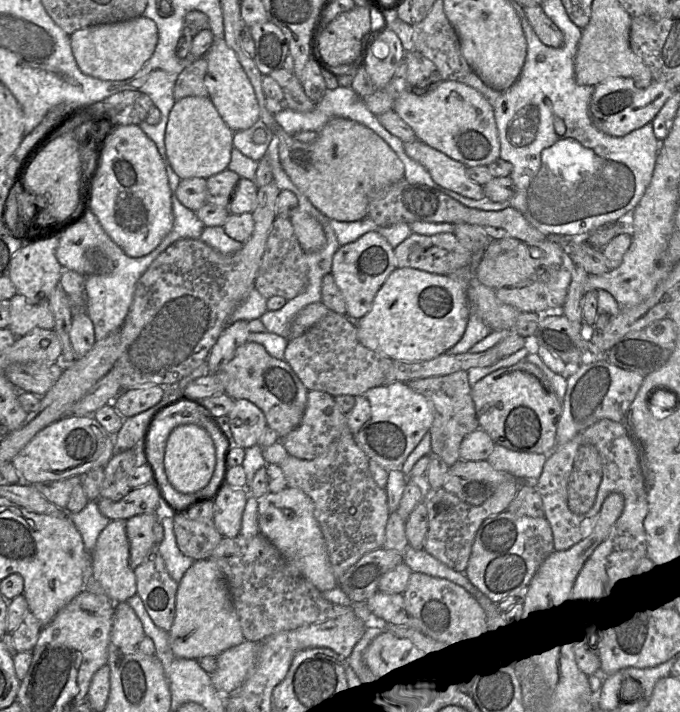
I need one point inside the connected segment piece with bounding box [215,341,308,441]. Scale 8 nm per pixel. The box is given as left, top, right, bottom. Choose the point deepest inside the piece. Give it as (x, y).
(253, 374)

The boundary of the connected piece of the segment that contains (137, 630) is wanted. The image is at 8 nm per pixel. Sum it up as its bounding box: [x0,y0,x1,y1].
[111,602,145,648]

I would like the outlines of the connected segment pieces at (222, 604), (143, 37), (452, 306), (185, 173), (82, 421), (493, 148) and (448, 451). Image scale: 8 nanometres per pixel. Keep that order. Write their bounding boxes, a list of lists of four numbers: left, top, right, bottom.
[[169,559,245,660],[70,15,157,81],[357,267,469,360],[165,97,234,180],[11,416,115,484],[393,81,500,167],[407,370,479,467]]

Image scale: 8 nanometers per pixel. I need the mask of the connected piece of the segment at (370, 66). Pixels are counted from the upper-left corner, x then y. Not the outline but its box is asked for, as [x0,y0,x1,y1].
[365,27,405,90]

